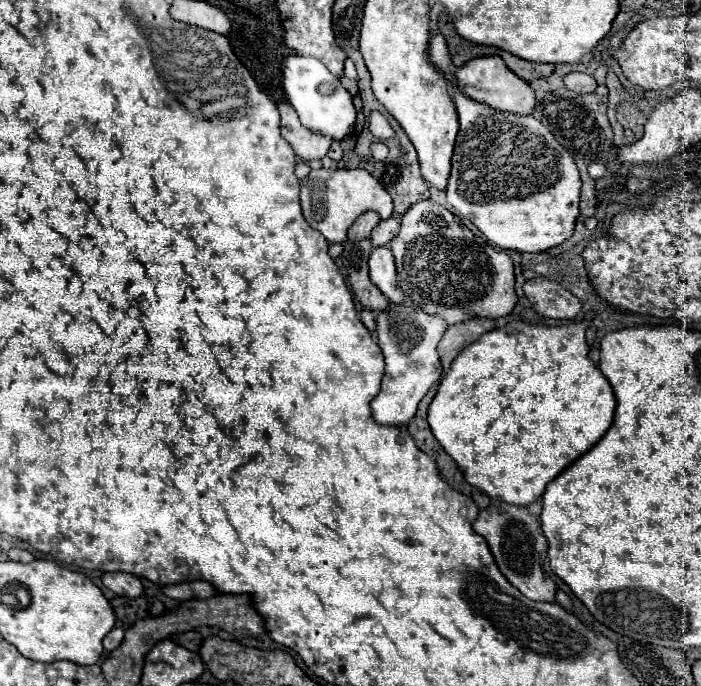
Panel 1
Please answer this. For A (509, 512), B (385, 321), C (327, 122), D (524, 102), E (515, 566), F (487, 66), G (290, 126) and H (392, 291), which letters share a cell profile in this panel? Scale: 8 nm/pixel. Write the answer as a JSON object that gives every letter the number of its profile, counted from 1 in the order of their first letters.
{"A":1,"B":2,"C":3,"D":4,"E":1,"F":4,"G":5,"H":6}

